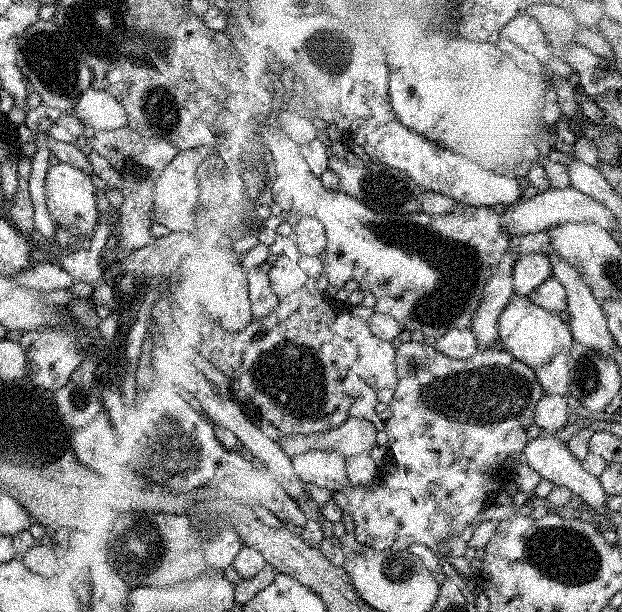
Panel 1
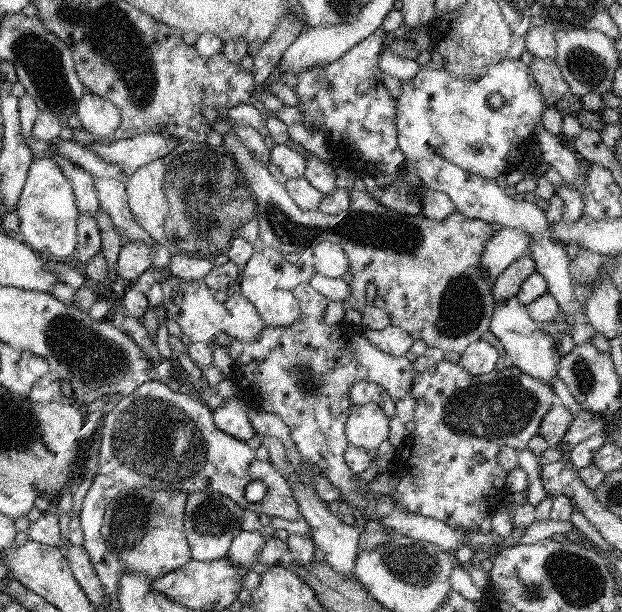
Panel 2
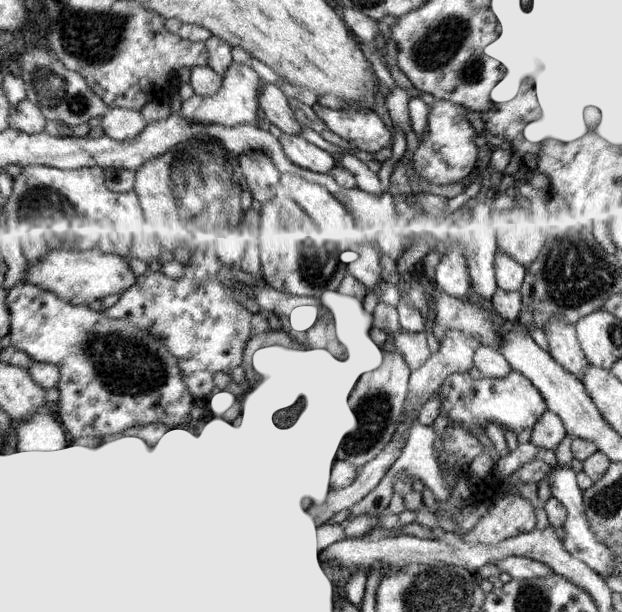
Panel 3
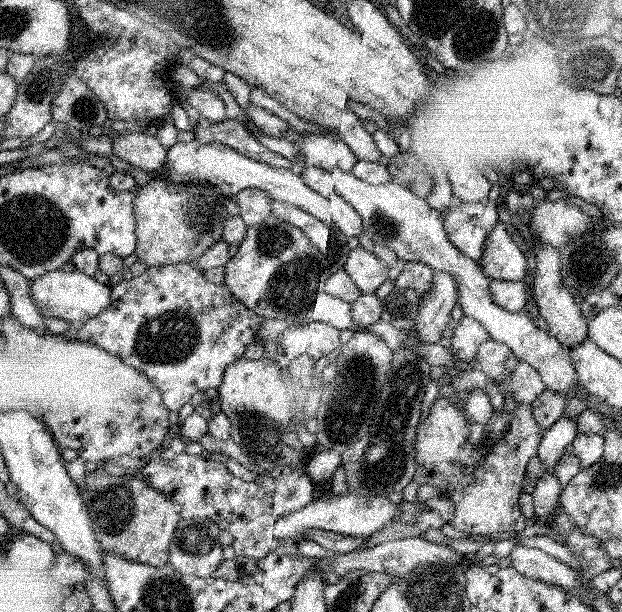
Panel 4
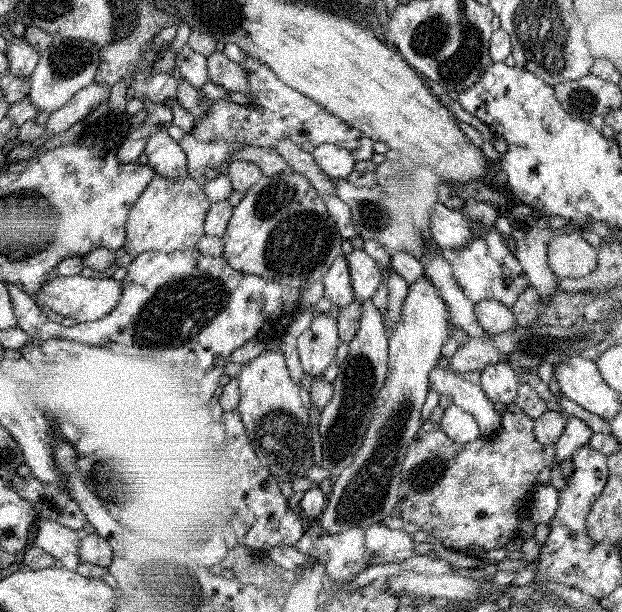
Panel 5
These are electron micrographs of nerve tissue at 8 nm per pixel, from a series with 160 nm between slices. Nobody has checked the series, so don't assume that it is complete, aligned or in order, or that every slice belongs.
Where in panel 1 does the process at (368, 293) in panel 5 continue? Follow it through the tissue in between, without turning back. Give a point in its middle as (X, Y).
(310, 234)

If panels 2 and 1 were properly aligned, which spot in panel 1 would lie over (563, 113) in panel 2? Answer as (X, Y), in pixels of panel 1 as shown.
(546, 96)

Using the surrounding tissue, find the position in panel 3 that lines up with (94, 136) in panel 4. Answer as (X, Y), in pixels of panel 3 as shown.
(90, 127)

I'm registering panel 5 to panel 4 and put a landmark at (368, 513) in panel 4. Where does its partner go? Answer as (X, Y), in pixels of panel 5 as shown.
(356, 539)

